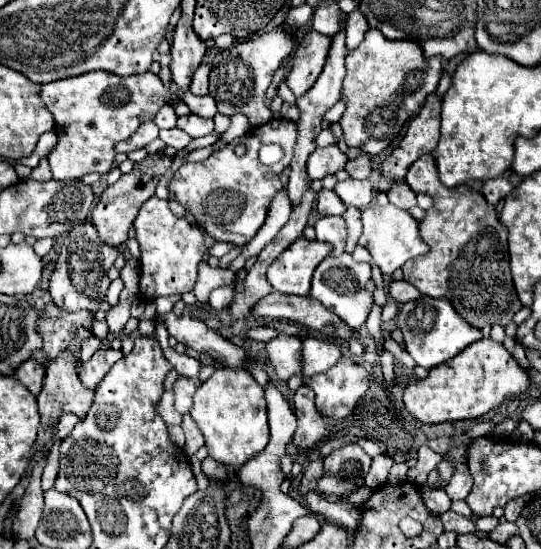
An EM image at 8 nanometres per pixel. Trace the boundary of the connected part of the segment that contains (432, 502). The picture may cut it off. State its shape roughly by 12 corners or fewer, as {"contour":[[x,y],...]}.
{"contour":[[421,487],[425,507],[435,515],[449,509],[443,489]]}

